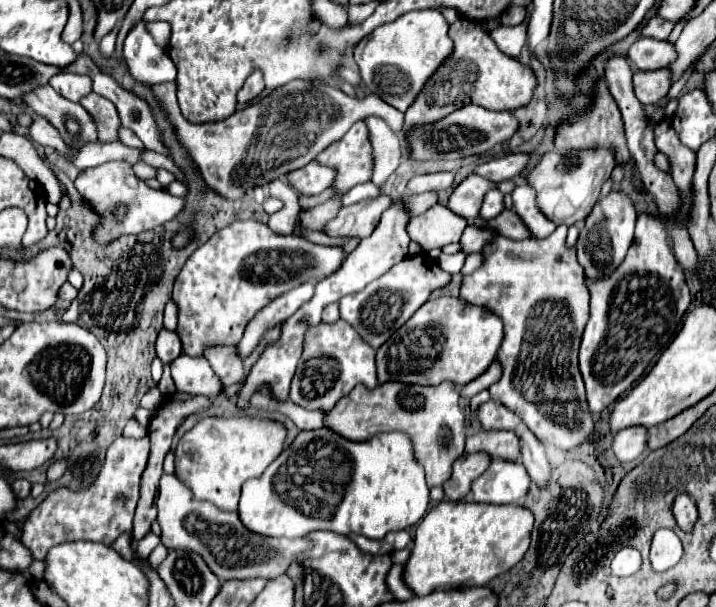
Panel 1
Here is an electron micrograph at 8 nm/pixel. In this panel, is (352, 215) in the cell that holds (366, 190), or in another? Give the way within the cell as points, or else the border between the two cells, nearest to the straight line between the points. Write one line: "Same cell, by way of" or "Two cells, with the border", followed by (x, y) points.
Two cells, with the border (342, 207), (352, 206), (353, 204), (357, 204), (357, 202), (361, 202), (367, 199), (375, 199), (382, 195)

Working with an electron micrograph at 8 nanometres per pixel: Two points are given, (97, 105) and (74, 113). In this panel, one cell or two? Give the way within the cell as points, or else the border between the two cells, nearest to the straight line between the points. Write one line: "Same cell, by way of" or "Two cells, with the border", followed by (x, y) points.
Two cells, with the border (80, 103), (83, 105), (85, 110), (87, 110), (87, 112), (91, 113), (91, 116), (95, 119), (97, 125), (98, 141)

